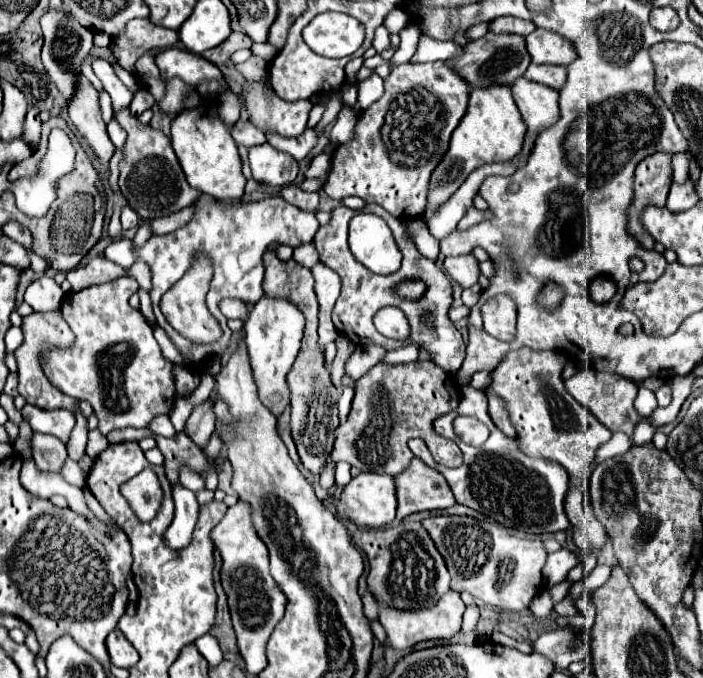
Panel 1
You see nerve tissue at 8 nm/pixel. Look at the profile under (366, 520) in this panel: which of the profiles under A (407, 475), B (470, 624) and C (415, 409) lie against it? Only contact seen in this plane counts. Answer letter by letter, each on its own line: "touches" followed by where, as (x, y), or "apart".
A: touches (396, 498)
B: apart
C: touches (378, 473)

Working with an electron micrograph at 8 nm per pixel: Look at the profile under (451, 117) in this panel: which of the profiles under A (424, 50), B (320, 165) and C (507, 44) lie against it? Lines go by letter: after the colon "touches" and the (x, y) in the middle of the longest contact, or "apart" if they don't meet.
A: touches (429, 61)
B: touches (329, 167)
C: touches (459, 74)

